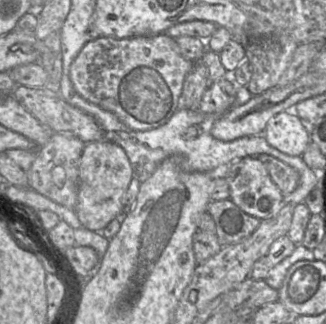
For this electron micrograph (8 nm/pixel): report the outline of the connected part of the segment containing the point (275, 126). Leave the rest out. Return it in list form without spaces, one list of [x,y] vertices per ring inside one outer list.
[[[280,112],[268,121],[263,137],[270,146],[284,154],[302,156],[310,144],[310,137],[300,119]]]

